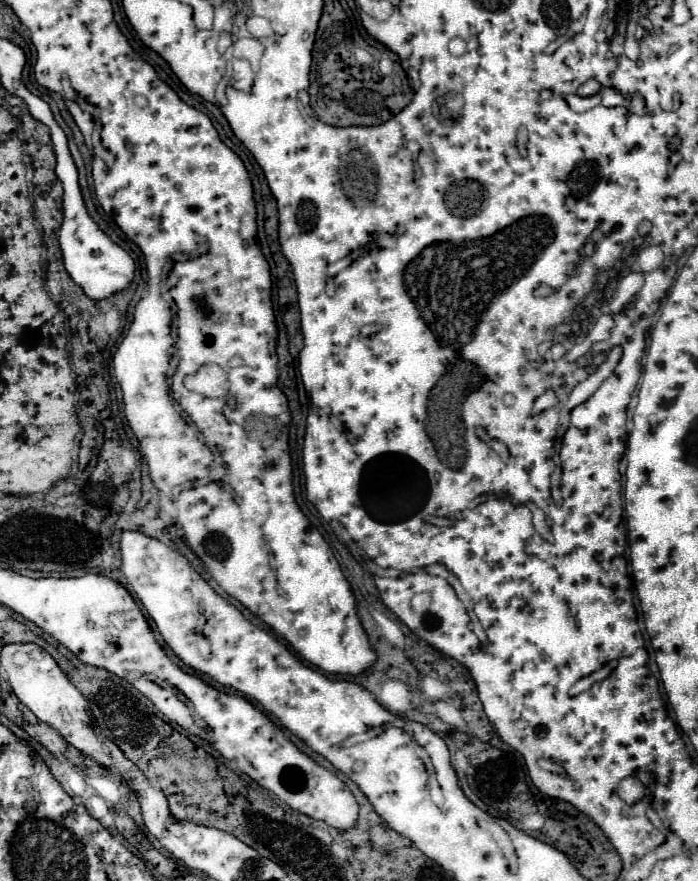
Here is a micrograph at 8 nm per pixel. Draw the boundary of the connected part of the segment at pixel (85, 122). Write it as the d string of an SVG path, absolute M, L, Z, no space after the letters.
M65 99L65 103L67 103L67 109L69 109L69 113L71 113L73 119L77 126L79 127L86 145L93 153L92 141L91 136L94 130L94 120L91 115L87 115L77 103L73 103L73 101L69 101L69 99Z

